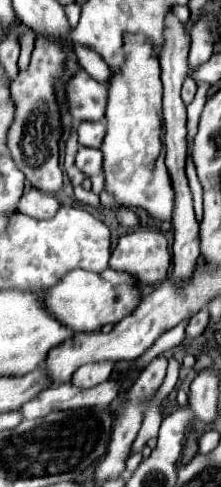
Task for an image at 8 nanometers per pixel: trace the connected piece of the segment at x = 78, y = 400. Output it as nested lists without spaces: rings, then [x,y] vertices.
[[[109,379],[107,383],[99,383],[99,387],[81,389],[75,387],[71,381],[55,385],[45,389],[39,397],[35,397],[31,403],[25,403],[19,411],[23,419],[37,419],[43,415],[49,415],[49,409],[67,411],[67,409],[79,409],[79,407],[107,407],[119,393],[121,383],[115,379]]]

